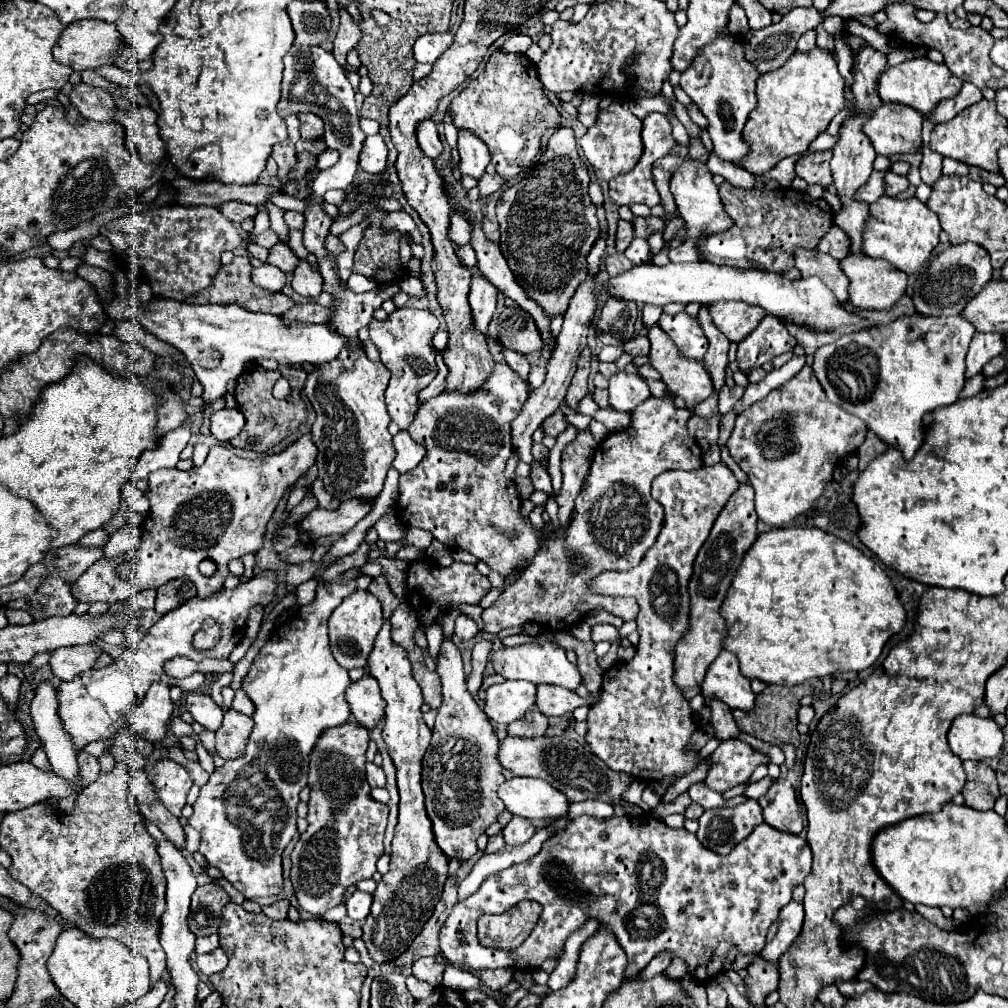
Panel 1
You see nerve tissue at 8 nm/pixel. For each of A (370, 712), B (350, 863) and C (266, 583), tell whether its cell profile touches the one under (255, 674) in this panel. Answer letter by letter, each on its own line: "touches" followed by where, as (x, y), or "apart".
A: touches (347, 700)
B: touches (315, 746)
C: apart

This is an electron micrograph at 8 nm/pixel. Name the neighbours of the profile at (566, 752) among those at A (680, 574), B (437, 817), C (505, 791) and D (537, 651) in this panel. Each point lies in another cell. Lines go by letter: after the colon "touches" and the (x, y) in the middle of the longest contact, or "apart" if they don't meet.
A: touches (611, 767)
B: touches (498, 755)
C: touches (548, 782)
D: apart

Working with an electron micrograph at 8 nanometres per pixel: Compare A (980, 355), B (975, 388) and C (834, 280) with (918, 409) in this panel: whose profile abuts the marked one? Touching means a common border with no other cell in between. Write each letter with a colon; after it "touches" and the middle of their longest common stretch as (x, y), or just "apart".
A: touches (966, 355)
B: touches (962, 389)
C: apart

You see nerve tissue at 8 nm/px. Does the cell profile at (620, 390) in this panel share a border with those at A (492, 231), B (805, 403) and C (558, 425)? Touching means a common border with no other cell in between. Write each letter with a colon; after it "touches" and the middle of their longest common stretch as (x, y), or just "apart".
A: apart
B: apart
C: apart

